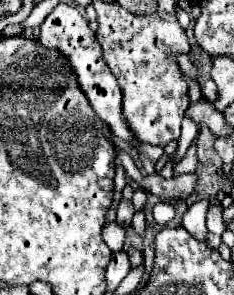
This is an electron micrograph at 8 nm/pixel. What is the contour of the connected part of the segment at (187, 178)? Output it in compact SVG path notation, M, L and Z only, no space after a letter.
M119 153L117 159L123 165L127 176L161 199L183 199L191 195L191 191L197 187L197 173L185 173L170 179L164 179L155 173L151 179L150 176L142 175L127 153Z

